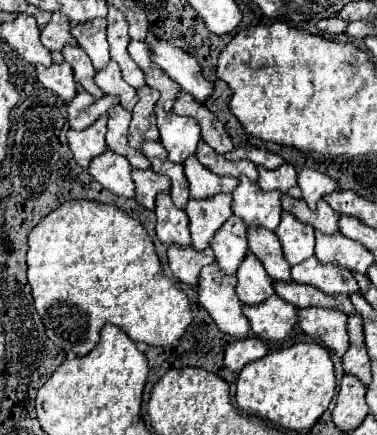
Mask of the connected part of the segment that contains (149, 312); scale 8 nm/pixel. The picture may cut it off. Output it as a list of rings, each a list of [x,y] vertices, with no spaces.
[[[70,201],[44,217],[28,239],[28,283],[32,287],[34,307],[50,341],[70,353],[70,357],[88,355],[96,347],[100,329],[106,323],[120,327],[130,339],[146,345],[170,345],[180,339],[192,323],[188,295],[180,291],[172,279],[164,277],[152,239],[128,213],[96,201]]]

